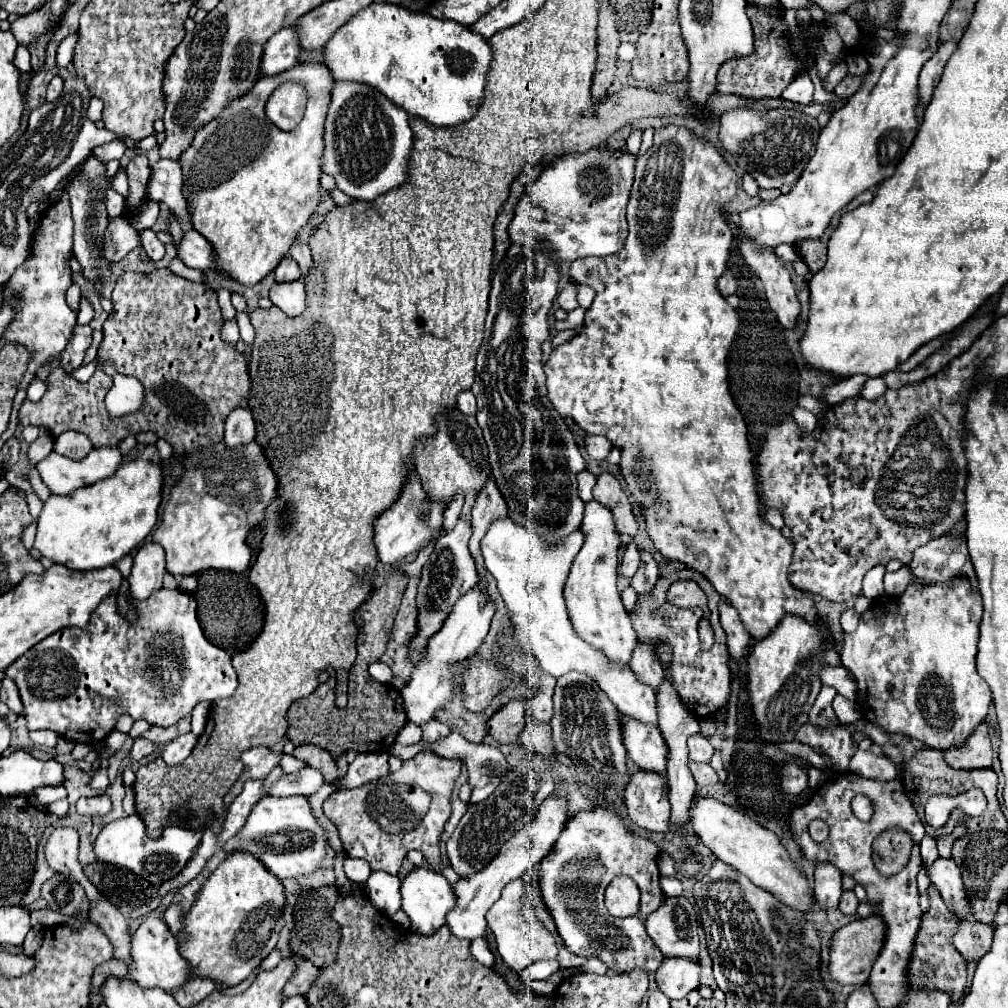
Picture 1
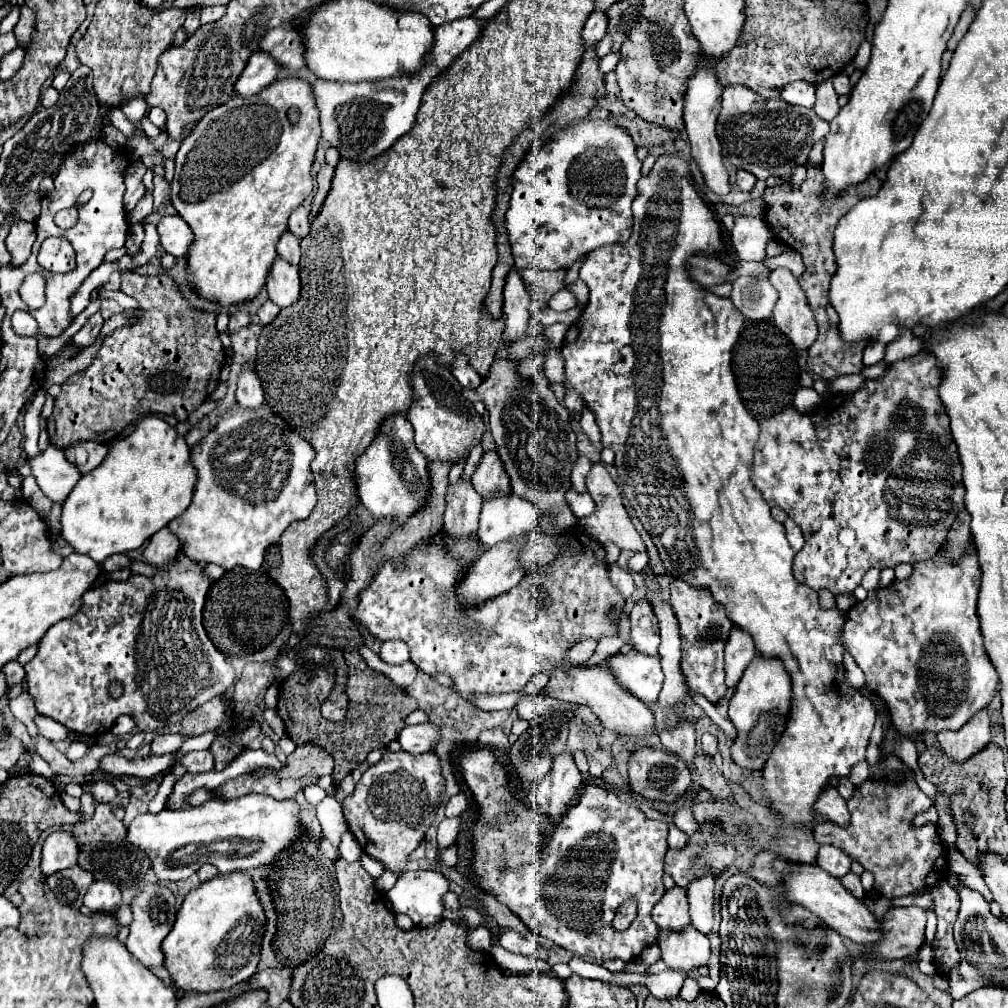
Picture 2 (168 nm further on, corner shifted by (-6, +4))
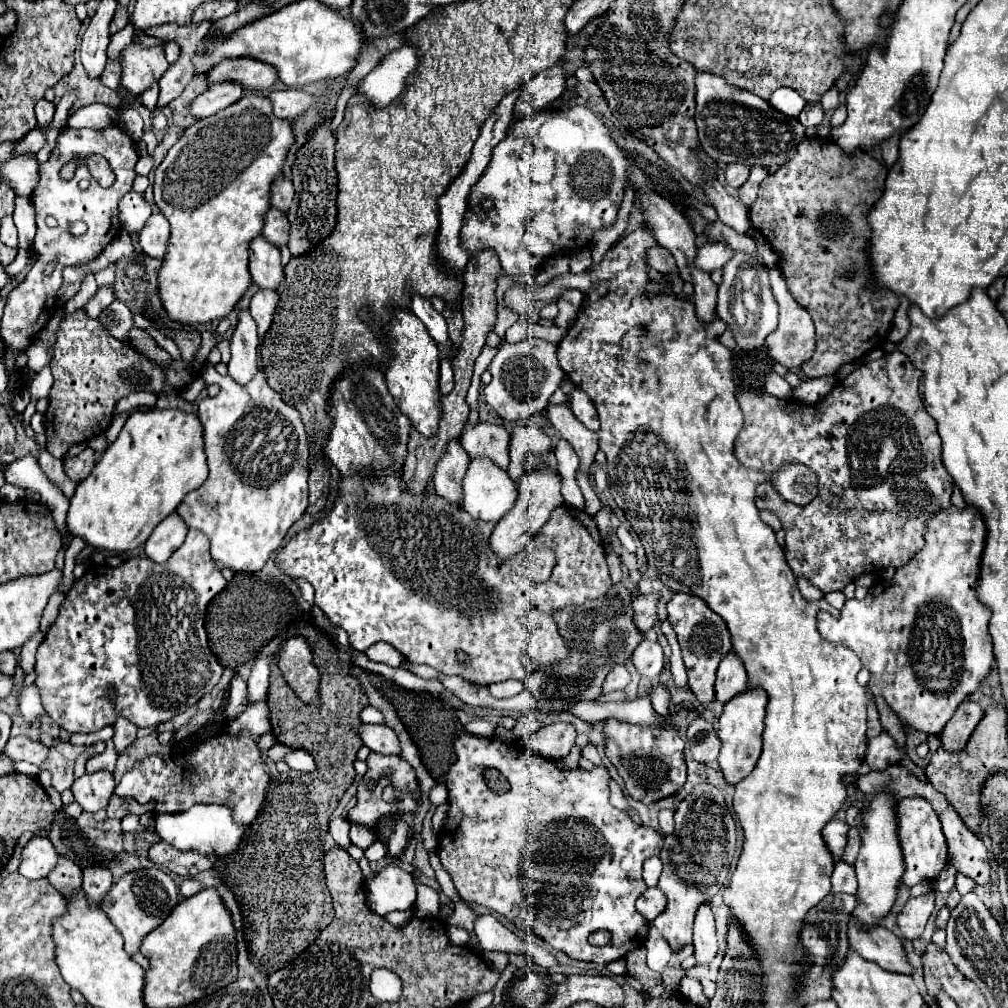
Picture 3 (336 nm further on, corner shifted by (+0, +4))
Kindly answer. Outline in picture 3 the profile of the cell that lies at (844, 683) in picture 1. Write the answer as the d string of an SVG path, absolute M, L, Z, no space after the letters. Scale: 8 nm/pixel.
M798 577L798 589L800 589L800 593L802 593L808 601L818 601L818 599L824 597L822 591L816 589L816 587L806 579L806 577Z

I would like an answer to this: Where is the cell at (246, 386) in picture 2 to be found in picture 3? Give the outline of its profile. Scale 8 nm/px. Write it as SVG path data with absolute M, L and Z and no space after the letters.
M244 309L238 315L238 325L232 333L232 359L228 363L228 373L236 383L246 383L258 371L258 333L256 321L250 311Z

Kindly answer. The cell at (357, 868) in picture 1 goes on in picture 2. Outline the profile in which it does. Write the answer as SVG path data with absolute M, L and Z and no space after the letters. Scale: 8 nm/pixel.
M346 831L344 837L342 837L342 845L340 845L340 853L342 857L348 861L348 863L354 863L354 861L360 861L360 845L356 843L356 839L352 839L352 833Z

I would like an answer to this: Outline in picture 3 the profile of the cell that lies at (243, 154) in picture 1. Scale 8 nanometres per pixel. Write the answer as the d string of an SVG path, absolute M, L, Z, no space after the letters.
M246 95L242 99L238 99L234 105L230 105L228 109L220 111L218 115L212 115L210 119L198 119L194 121L184 135L178 139L178 143L174 143L168 151L168 155L164 157L164 161L156 167L156 179L154 179L154 203L158 205L158 209L162 211L162 215L168 219L170 223L170 239L166 245L166 255L162 259L162 267L158 269L158 295L162 301L162 307L166 311L166 315L180 323L180 325L196 325L196 323L212 323L216 319L222 319L224 315L228 315L234 305L240 301L240 297L246 293L248 285L252 283L250 279L250 271L248 271L248 259L250 259L250 239L254 239L256 235L262 233L262 215L268 211L270 207L270 183L282 175L282 165L286 159L286 153L290 149L290 145L294 143L294 129L292 123L286 119L278 119L274 117L274 113L270 111L270 101L266 97L260 95Z

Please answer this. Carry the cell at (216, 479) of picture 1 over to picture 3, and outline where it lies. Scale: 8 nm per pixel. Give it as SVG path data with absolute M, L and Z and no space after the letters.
M206 363L202 369L206 383L218 383L220 393L216 397L204 397L198 401L198 417L206 433L206 457L210 475L182 503L178 513L184 517L190 529L198 529L208 535L212 547L212 559L218 565L226 565L232 571L254 573L264 567L268 557L282 545L288 529L306 513L308 507L308 437L300 413L282 401L282 397L268 385L266 373L260 369L250 383L240 385L230 375L222 377L214 365Z

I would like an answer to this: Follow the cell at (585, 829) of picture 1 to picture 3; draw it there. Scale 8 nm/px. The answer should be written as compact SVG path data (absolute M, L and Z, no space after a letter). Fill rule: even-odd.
M462 733L456 739L454 749L458 759L446 775L450 809L438 835L436 849L442 867L450 873L462 901L484 905L504 915L508 921L512 919L514 925L542 937L548 945L564 951L570 959L610 963L624 957L640 947L648 935L648 923L638 915L634 903L646 889L642 879L642 859L660 853L664 843L662 835L652 827L636 825L628 813L610 805L610 775L606 767L568 771L560 769L550 759L540 757L528 745L522 755L508 745L526 743L522 743L522 739L510 743L500 737L476 737L468 733ZM490 769L502 775L506 791L500 791L498 785L488 781L486 773ZM522 875L528 875L528 885L534 885L534 899L528 899L528 895L522 893ZM598 929L606 929L612 937L604 947L588 943L588 935Z

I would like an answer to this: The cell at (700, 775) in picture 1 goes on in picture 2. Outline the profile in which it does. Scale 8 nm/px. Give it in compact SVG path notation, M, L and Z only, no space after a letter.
M680 723L676 727L670 727L666 731L660 731L660 741L662 745L678 755L682 761L688 765L694 765L698 755L696 755L696 737L694 737L694 725L690 723Z

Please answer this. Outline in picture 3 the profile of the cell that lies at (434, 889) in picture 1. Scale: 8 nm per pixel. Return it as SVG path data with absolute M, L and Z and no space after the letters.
M396 865L382 867L366 881L366 905L378 915L412 909L414 899L416 885L412 875Z

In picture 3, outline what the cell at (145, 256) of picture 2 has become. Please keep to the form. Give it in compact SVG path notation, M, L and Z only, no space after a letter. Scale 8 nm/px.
M128 191L120 201L120 221L128 231L140 231L140 227L146 225L150 213L152 207L146 203L144 195L136 191Z

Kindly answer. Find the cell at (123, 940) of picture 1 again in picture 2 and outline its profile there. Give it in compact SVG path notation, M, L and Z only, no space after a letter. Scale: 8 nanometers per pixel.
M94 881L84 897L84 905L92 911L116 911L120 907L122 895L114 883Z

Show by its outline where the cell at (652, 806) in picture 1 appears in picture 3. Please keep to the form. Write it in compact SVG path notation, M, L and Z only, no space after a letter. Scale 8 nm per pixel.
M606 719L604 737L606 757L616 767L618 775L624 779L624 785L632 799L650 805L674 795L684 785L684 741L678 735L678 725L672 719L658 719L658 725L652 727L632 725L618 719Z

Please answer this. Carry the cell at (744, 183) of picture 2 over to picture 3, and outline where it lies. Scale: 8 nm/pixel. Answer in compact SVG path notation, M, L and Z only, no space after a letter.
M730 163L726 167L726 183L732 185L732 187L742 187L742 183L746 181L746 175L748 175L750 167L746 163Z

